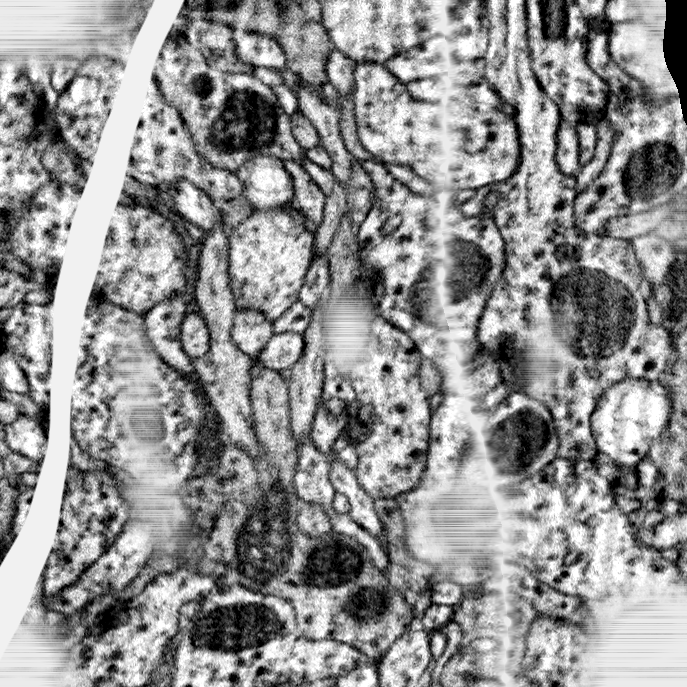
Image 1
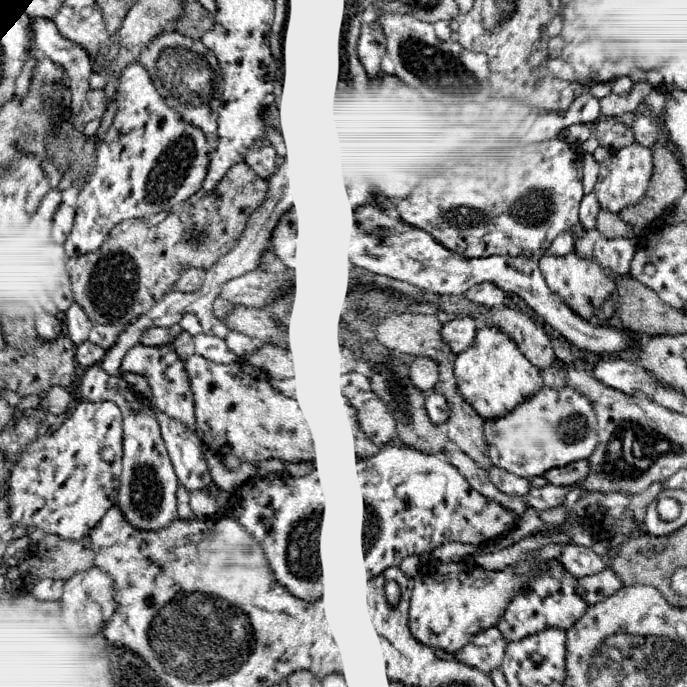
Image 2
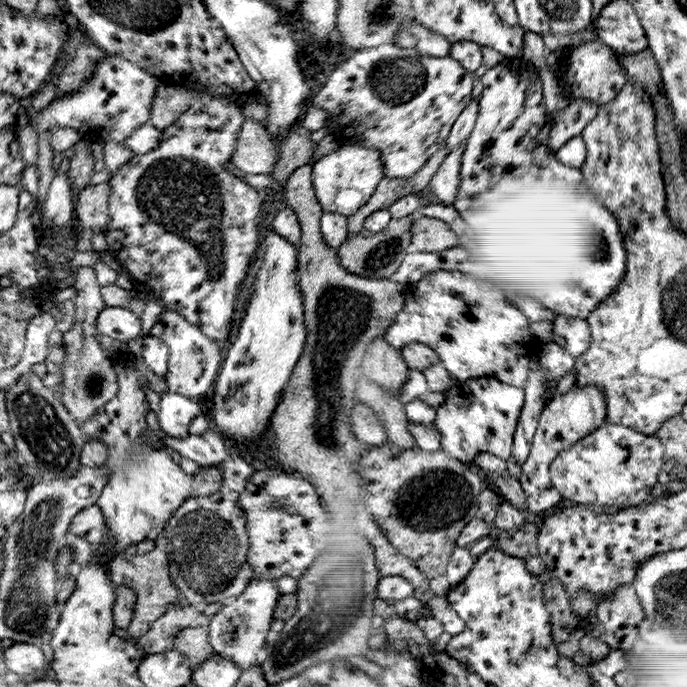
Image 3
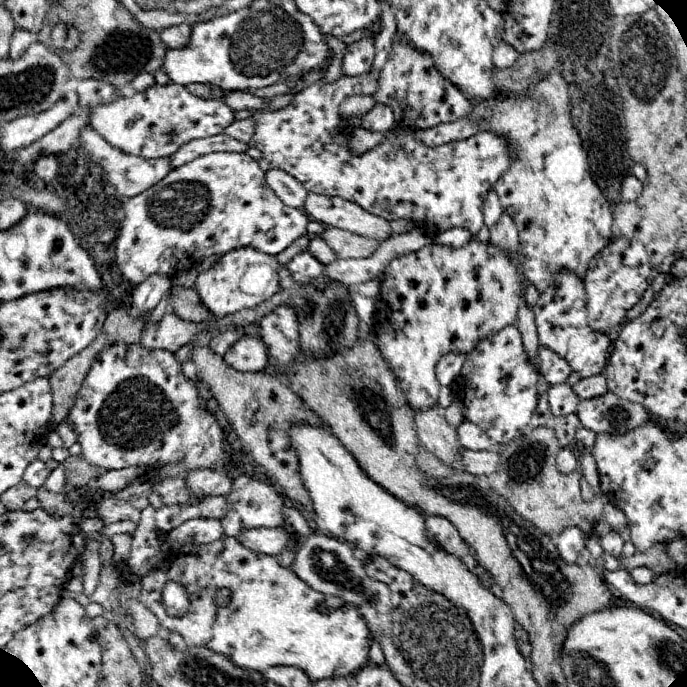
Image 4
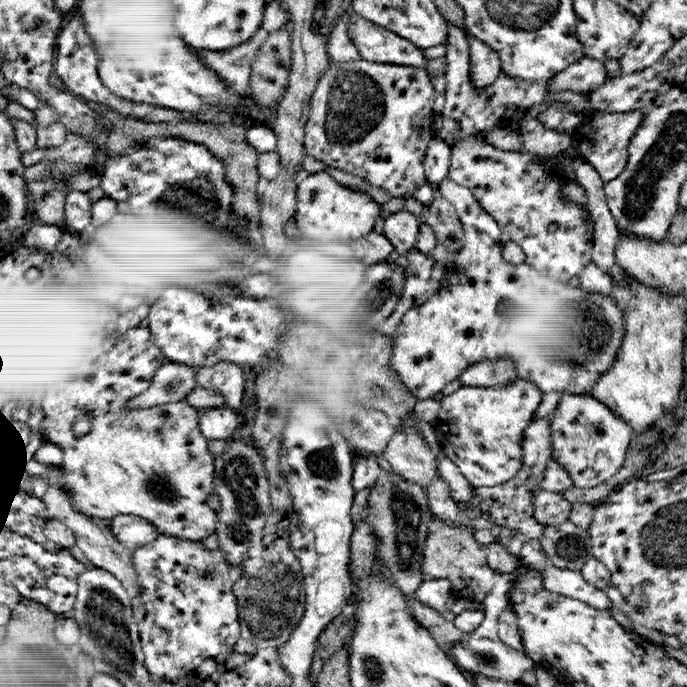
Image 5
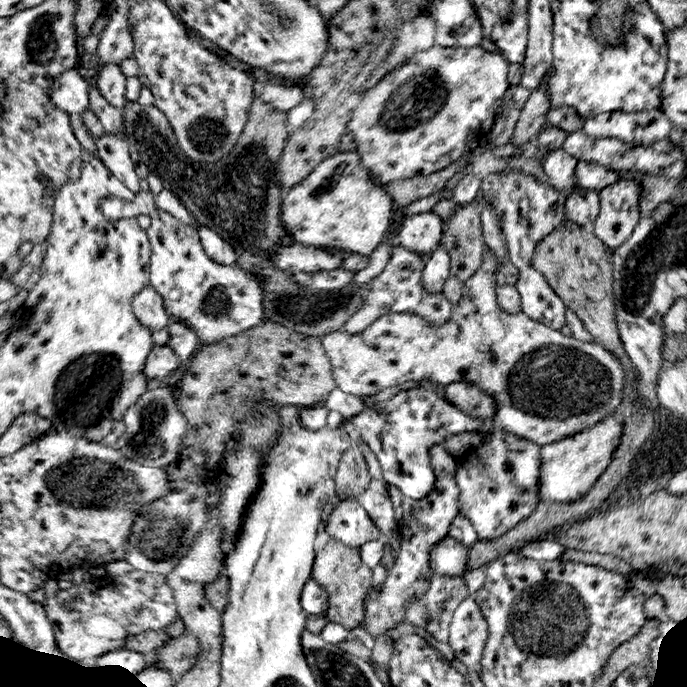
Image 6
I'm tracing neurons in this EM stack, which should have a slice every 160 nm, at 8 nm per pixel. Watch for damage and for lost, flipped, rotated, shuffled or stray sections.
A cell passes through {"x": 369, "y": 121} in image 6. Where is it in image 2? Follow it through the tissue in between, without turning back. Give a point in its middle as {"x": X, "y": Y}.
{"x": 554, "y": 429}

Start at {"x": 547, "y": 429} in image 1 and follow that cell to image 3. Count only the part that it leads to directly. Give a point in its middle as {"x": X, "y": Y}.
{"x": 572, "y": 417}

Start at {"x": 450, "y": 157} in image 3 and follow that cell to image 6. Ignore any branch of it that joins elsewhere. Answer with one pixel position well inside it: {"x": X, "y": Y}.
{"x": 549, "y": 381}

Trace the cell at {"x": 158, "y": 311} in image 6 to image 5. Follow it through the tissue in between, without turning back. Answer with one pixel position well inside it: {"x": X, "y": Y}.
{"x": 175, "y": 383}

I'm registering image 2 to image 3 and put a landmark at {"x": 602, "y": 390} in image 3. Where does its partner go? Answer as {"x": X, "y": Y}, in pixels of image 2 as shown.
{"x": 151, "y": 509}

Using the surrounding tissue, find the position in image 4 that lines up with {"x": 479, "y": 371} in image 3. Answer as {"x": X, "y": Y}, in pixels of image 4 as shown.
{"x": 472, "y": 343}

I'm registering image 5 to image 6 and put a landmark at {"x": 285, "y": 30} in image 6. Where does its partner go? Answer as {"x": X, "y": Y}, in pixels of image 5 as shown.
{"x": 217, "y": 82}

